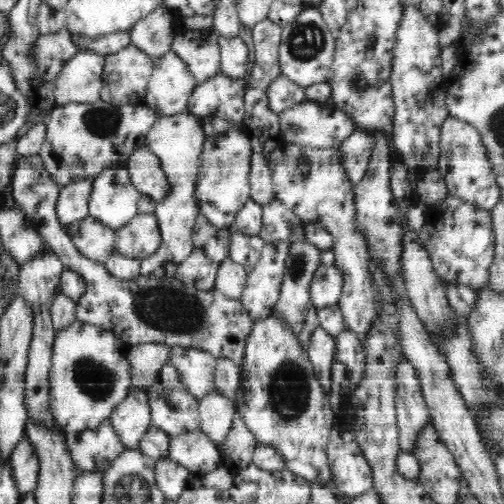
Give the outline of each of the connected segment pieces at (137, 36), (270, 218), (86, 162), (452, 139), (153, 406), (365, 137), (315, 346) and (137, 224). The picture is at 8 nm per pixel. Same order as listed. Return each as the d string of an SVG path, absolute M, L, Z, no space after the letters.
M160 2L156 10L152 10L150 15L144 16L129 30L131 44L148 53L153 60L162 58L171 50L181 19L179 12L168 10Z
M274 198L263 205L262 230L259 238L265 243L272 242L303 242L305 222L284 203Z
M74 102L51 112L44 145L39 155L60 190L85 179L94 180L105 169L126 166L130 154L147 147L146 136L159 120L147 105L116 107L104 102Z
M449 116L441 129L439 148L441 152L438 170L444 184L448 185L448 194L491 214L500 202L501 192L496 183L496 176L492 173L486 148L476 128Z
M162 366L157 380L146 392L152 426L171 437L199 428L198 400L186 391L175 368Z
M358 128L341 143L342 167L352 187L358 185L368 173L372 149L373 136L369 136L368 132L360 132Z
M316 326L310 334L306 351L324 392L331 391L330 368L334 362L335 350L335 337L330 336L322 327Z
M155 213L136 214L123 228L116 231L116 249L126 258L144 260L161 249L162 236Z

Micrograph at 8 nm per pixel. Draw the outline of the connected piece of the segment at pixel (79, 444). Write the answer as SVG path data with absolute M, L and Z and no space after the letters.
M110 417L98 427L81 433L65 433L65 443L80 472L104 472L125 451Z

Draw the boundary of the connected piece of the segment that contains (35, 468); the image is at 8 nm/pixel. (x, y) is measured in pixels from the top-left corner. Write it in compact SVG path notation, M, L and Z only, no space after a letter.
M28 437L20 439L9 460L20 496L33 492L39 480L40 461L36 456L35 445Z

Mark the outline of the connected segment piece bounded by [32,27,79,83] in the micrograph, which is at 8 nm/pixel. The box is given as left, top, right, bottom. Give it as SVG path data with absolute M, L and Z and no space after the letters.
M64 27L56 34L38 34L32 55L36 59L36 73L53 82L64 65L79 51L72 42L72 34Z

